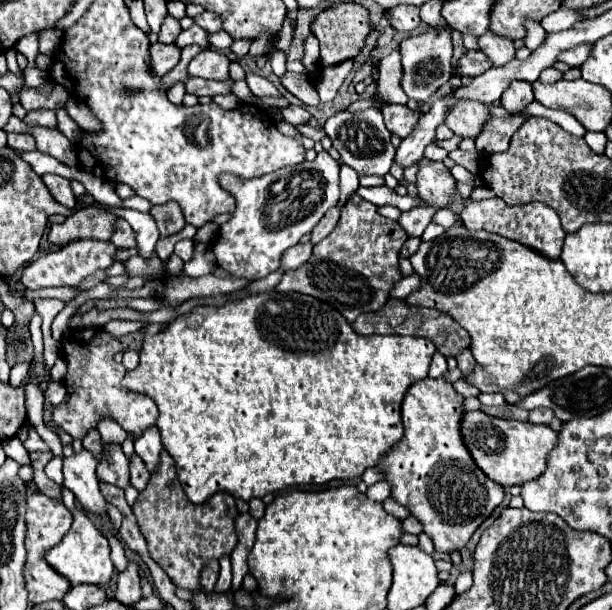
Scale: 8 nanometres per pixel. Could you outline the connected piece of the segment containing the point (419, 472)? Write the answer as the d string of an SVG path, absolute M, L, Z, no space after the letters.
M444 377L416 381L402 403L404 437L376 465L384 481L392 487L392 499L422 523L424 533L432 539L438 553L462 551L478 525L504 499L504 487L476 467L474 457L464 445L464 413L464 397Z

